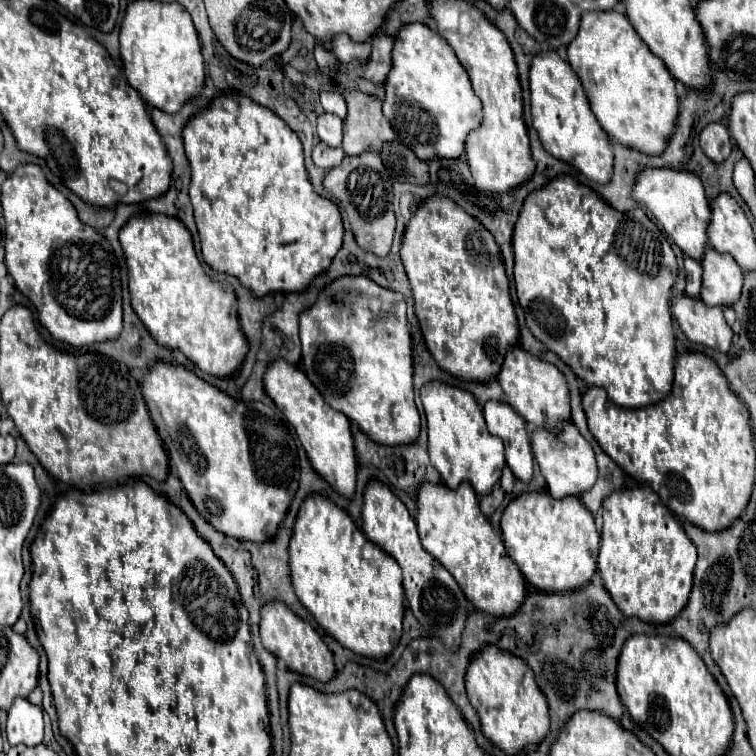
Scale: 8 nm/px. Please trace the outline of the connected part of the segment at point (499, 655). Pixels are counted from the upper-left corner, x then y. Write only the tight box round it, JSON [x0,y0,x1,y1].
[466,647,550,755]

